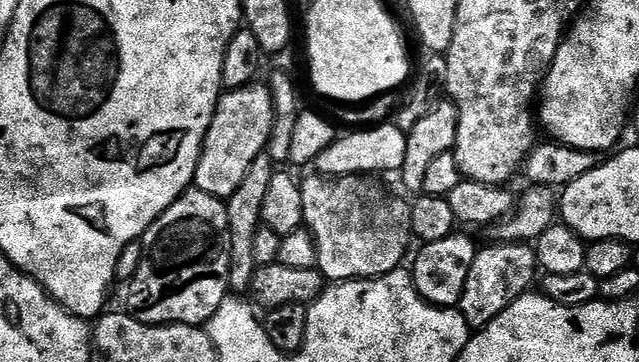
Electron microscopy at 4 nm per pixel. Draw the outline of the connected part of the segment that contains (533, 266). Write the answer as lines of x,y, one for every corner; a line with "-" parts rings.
491,242
488,248
480,247
473,258
469,278
465,280
465,290
457,305
459,313
471,329
484,328
486,324
493,322
493,318
497,318
505,309
513,306
517,298
532,291
531,283
535,280
535,272
539,271
539,259
535,257
534,247
530,243

